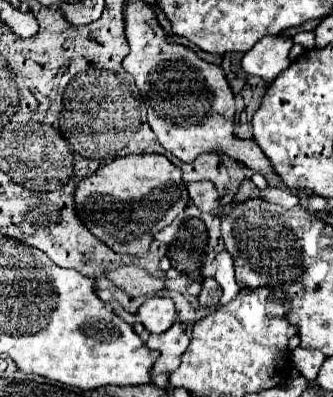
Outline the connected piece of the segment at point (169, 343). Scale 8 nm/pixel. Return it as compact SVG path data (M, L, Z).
M179 319L167 333L149 335L147 347L159 351L159 357L153 365L153 373L167 373L169 375L171 371L175 371L179 367L181 353L187 349L187 345L189 345L189 337L181 329Z

